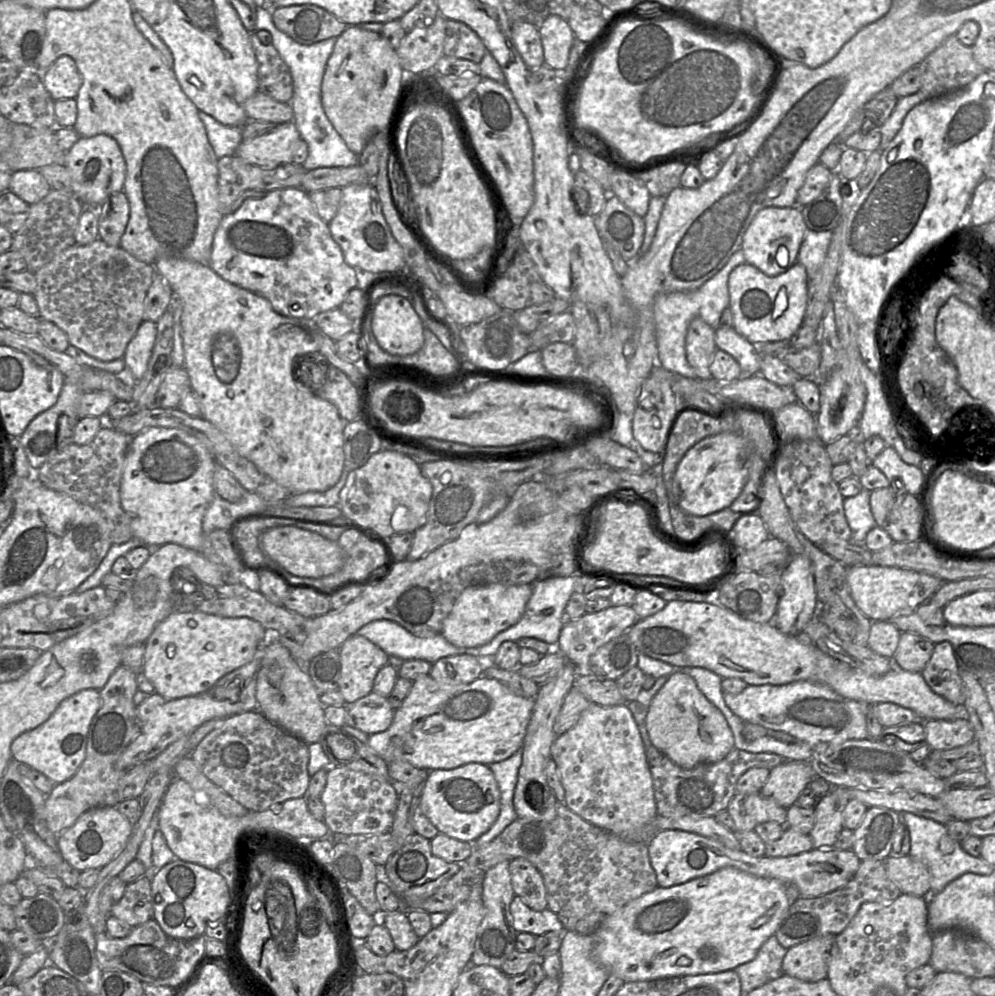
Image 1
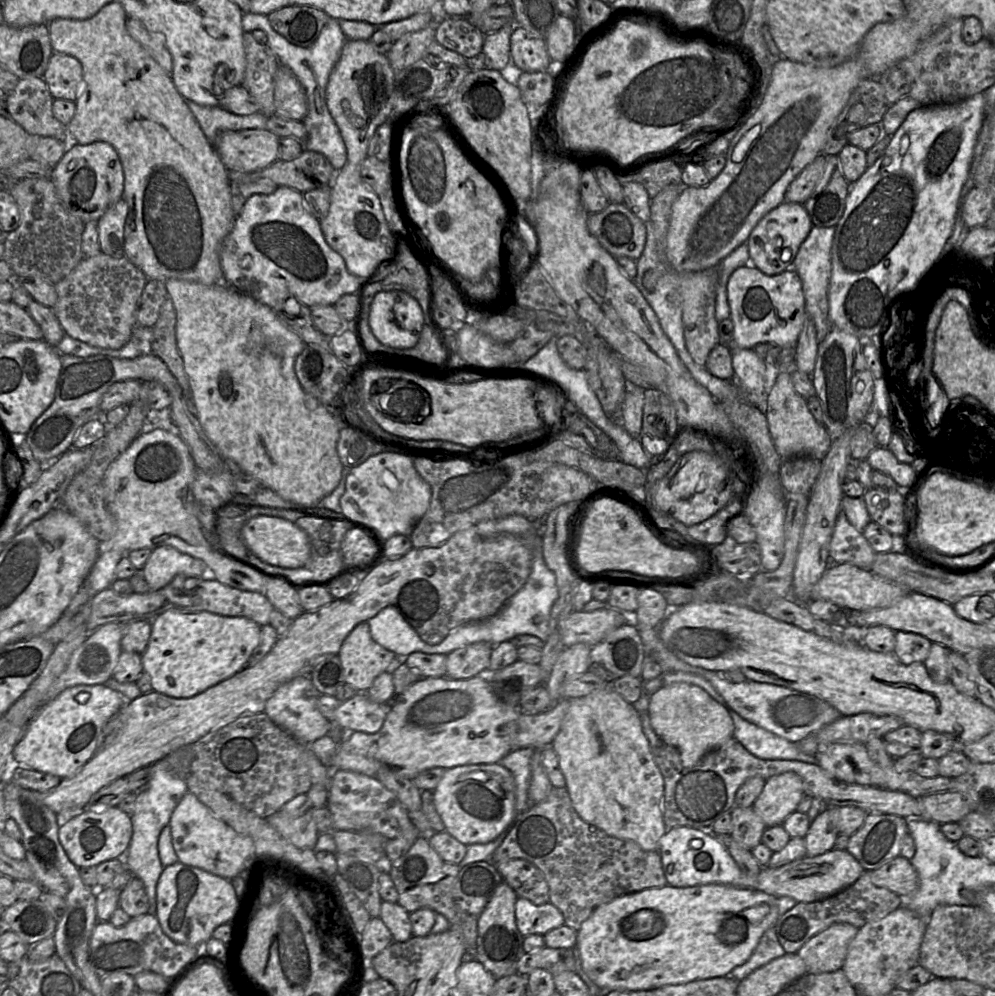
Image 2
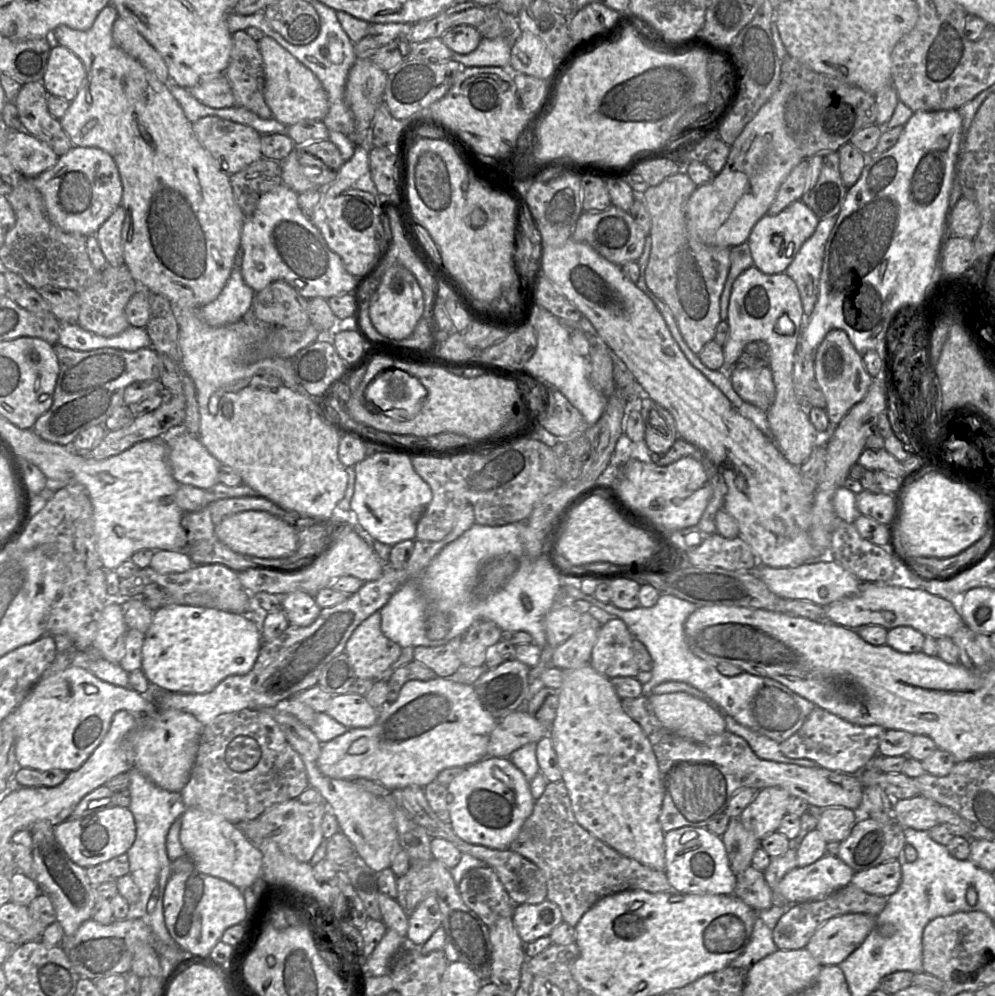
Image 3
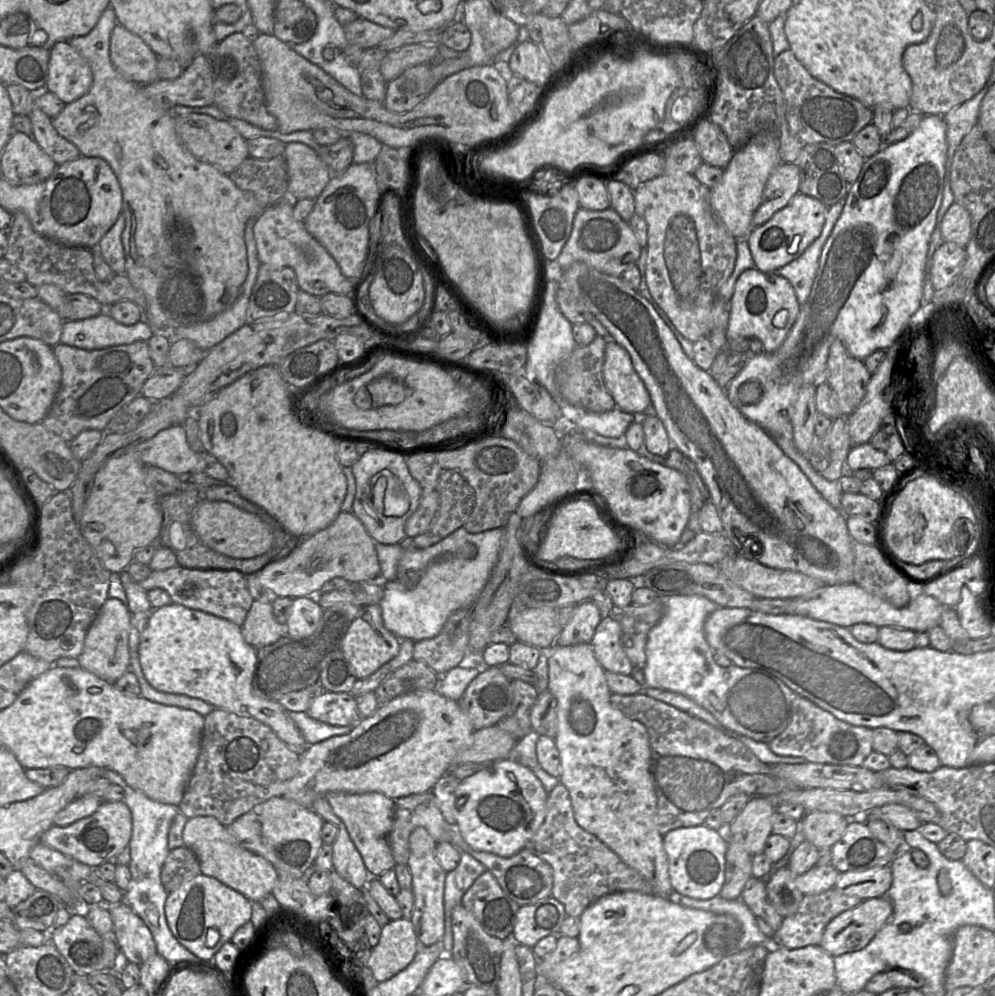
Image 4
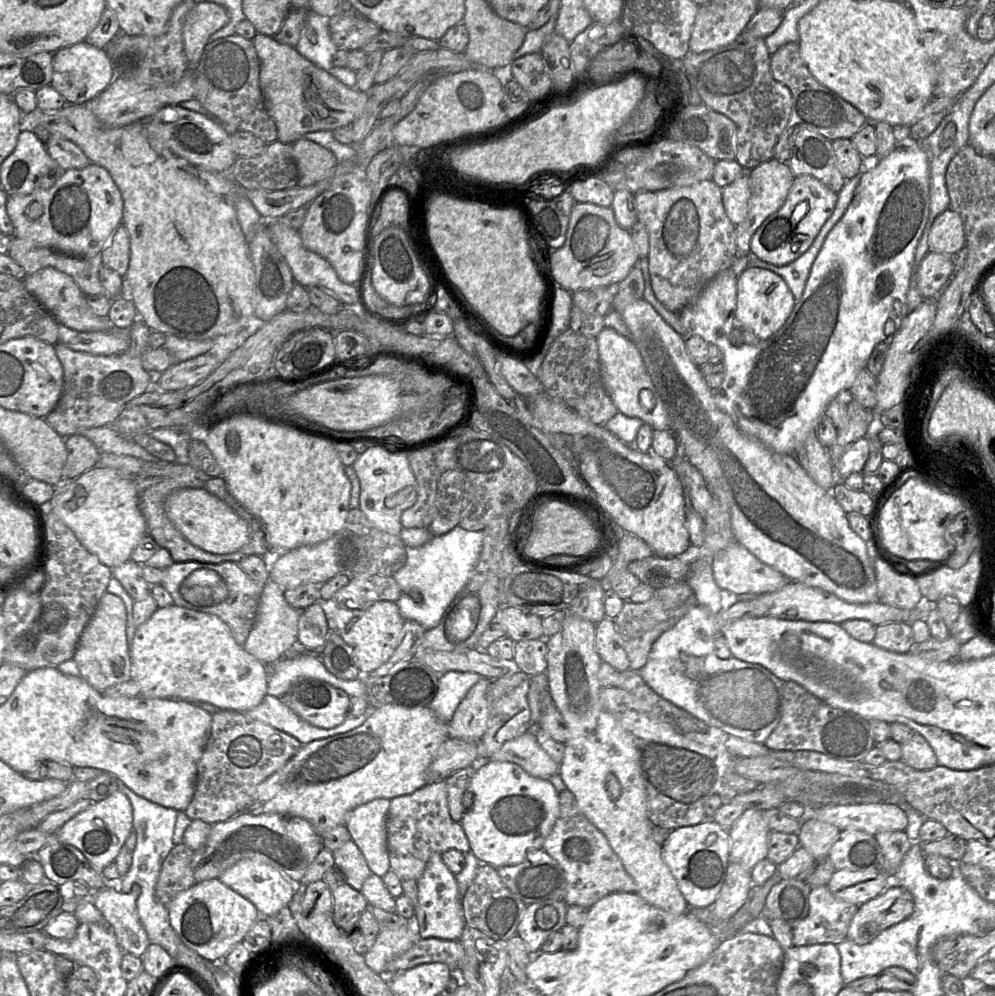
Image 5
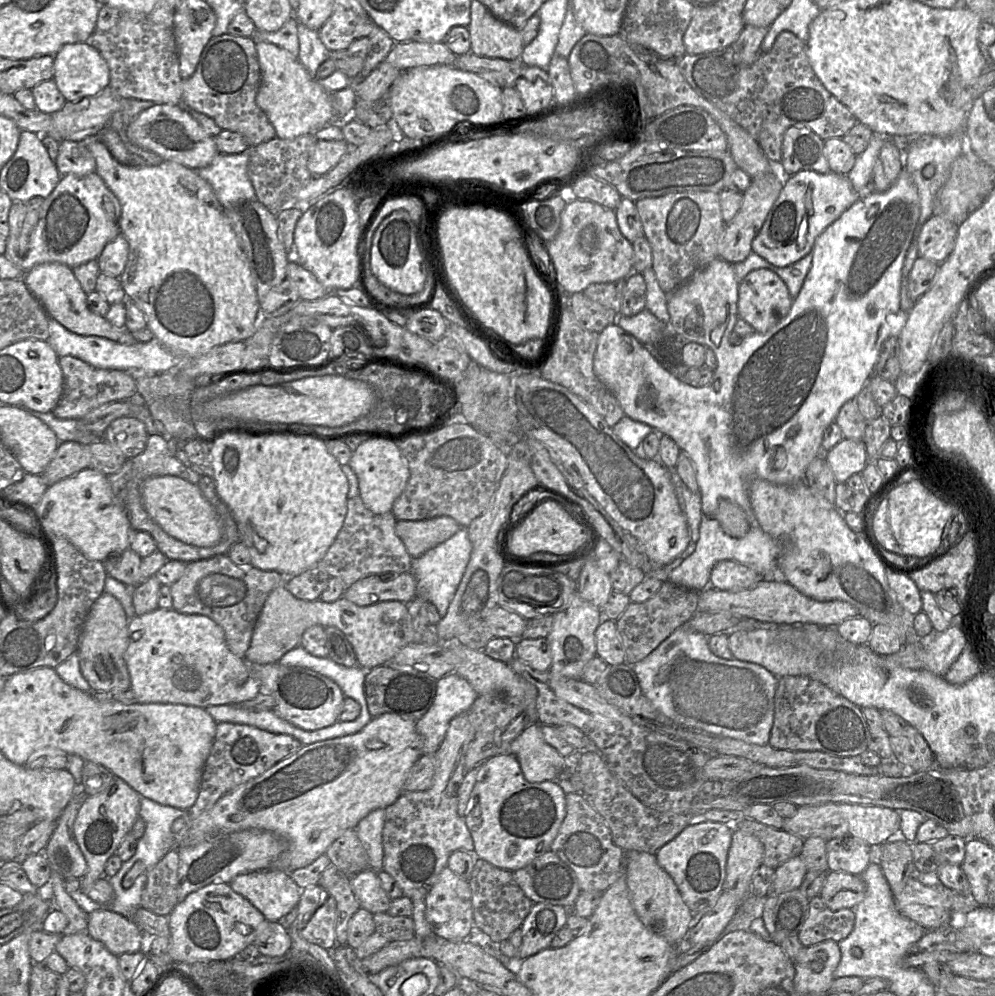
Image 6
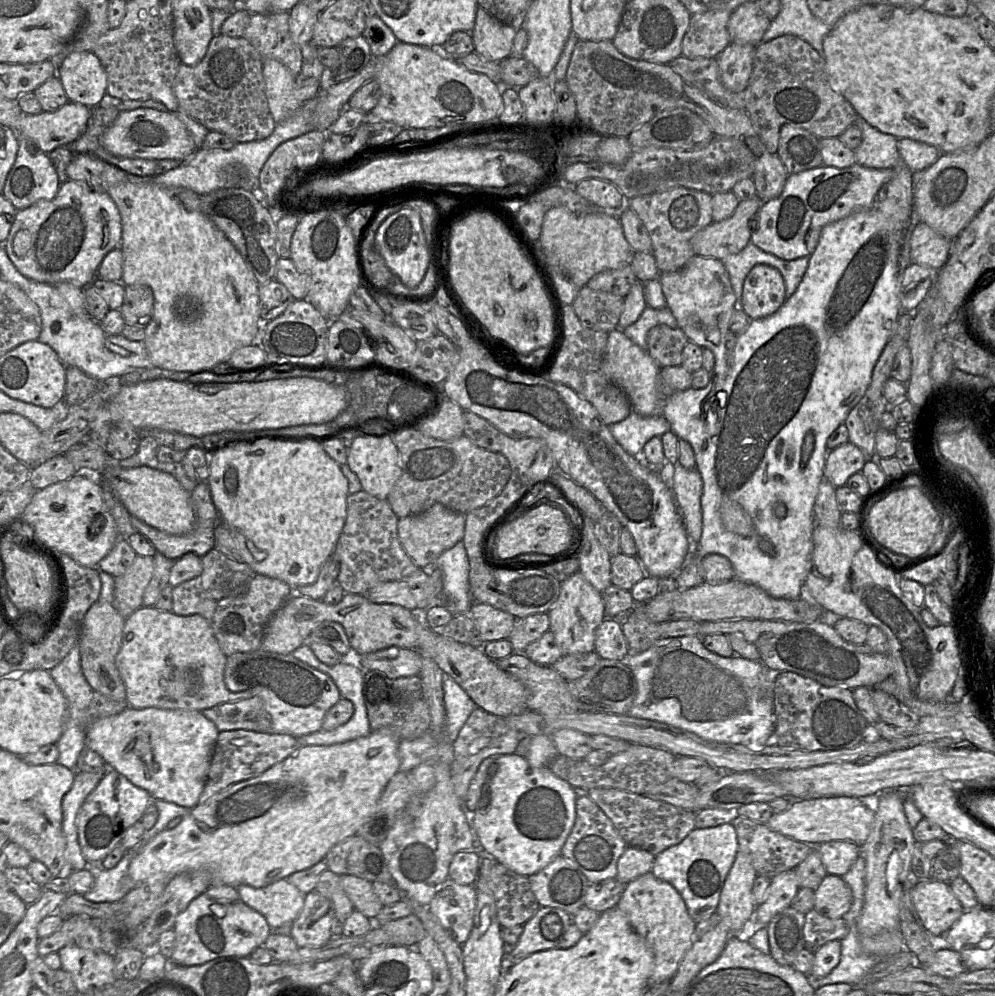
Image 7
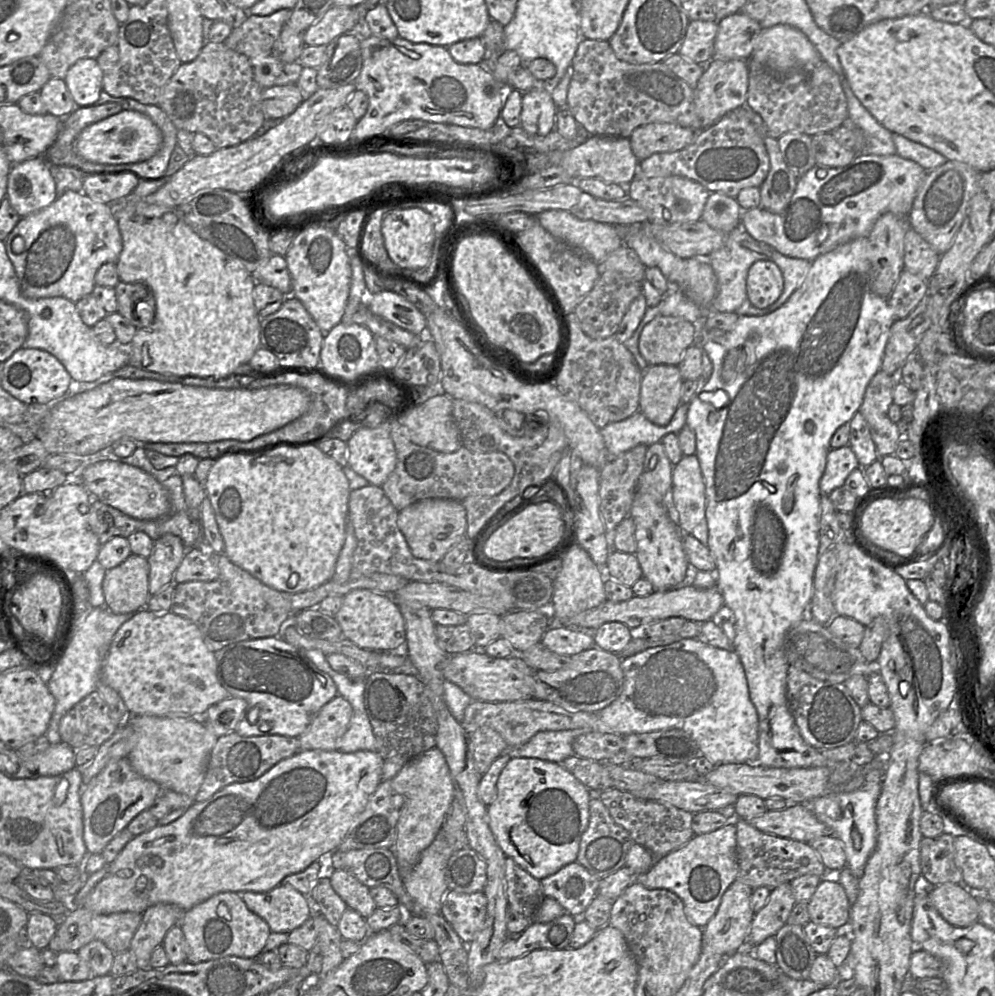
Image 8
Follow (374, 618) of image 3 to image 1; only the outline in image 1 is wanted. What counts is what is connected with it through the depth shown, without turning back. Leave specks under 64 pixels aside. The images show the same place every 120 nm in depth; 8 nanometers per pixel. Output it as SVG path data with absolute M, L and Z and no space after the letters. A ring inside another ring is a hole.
M354 634L338 649L340 677L338 689L345 704L353 703L373 691L379 670L388 664L389 655L366 637Z

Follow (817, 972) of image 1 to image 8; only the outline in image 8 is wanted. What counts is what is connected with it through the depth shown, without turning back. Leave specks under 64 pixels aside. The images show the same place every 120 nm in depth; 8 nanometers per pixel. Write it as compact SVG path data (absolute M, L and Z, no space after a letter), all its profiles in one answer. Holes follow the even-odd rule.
M963 884L936 885L928 897L939 914L953 926L967 927L978 921L977 895Z

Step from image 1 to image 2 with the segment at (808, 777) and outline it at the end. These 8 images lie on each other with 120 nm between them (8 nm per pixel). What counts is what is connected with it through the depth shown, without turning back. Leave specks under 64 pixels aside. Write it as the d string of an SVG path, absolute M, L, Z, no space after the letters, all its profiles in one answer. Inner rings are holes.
M794 772L775 775L765 785L751 806L767 827L781 825L804 795L802 779Z

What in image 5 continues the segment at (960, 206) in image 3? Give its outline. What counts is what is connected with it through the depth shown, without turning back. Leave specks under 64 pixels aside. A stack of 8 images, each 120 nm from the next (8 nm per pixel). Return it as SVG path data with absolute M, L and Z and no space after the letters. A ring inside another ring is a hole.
M947 208L934 220L928 238L931 252L954 255L965 245L963 221L960 215Z

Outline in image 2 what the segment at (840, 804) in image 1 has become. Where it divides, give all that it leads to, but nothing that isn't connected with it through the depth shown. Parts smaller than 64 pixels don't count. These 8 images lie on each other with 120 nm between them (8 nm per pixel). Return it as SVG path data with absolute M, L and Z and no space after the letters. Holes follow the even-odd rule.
M828 807L810 824L804 837L806 856L814 857L834 850L837 835L838 831L834 824L834 808Z

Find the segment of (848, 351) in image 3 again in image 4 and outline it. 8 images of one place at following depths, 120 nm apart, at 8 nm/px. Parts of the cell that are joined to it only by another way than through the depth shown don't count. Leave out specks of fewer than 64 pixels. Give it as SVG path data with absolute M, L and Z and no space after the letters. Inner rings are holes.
M838 339L829 348L827 382L838 396L842 416L849 416L863 400L871 378L864 361L853 357Z

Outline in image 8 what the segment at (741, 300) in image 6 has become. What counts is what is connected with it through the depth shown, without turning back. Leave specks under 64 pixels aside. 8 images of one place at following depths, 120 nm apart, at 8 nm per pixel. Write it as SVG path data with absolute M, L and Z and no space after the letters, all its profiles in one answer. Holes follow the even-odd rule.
M771 261L754 262L747 275L747 299L756 308L764 309L777 301L784 289L780 268Z

